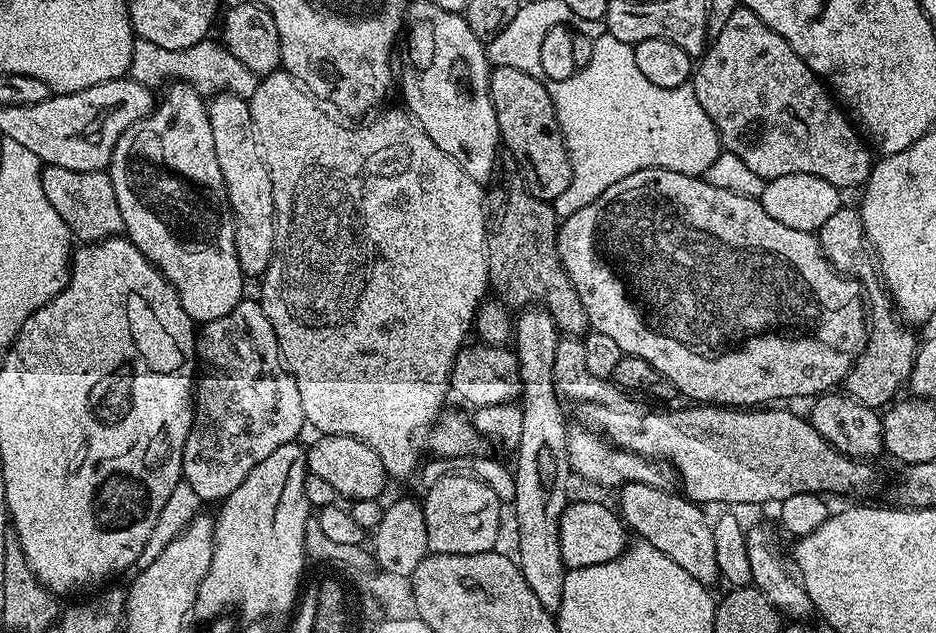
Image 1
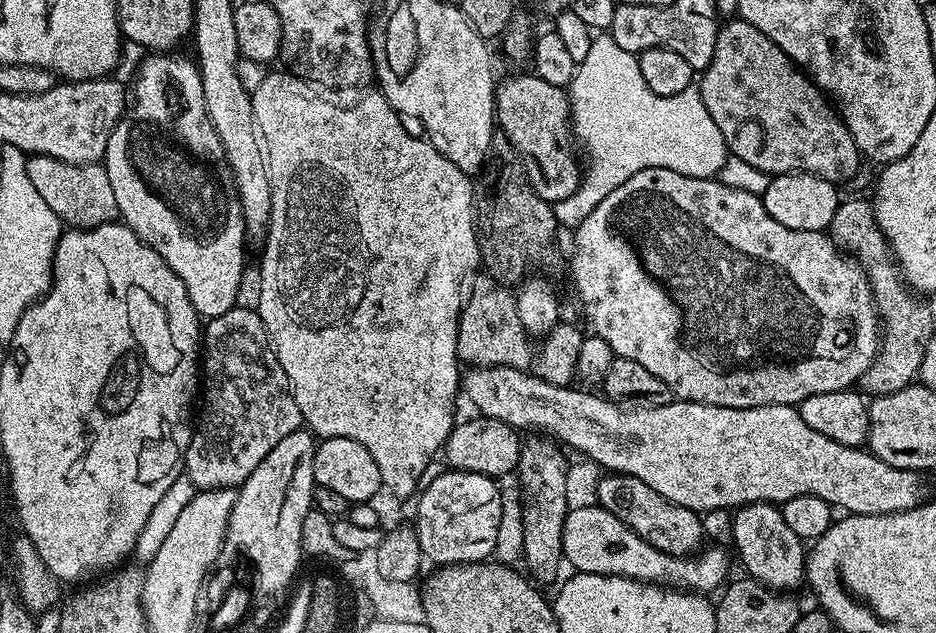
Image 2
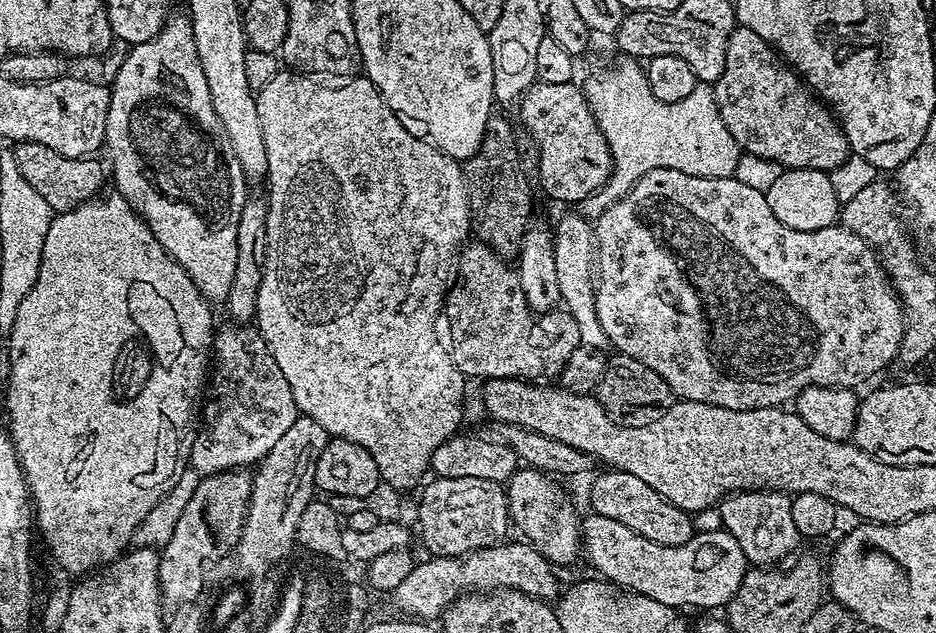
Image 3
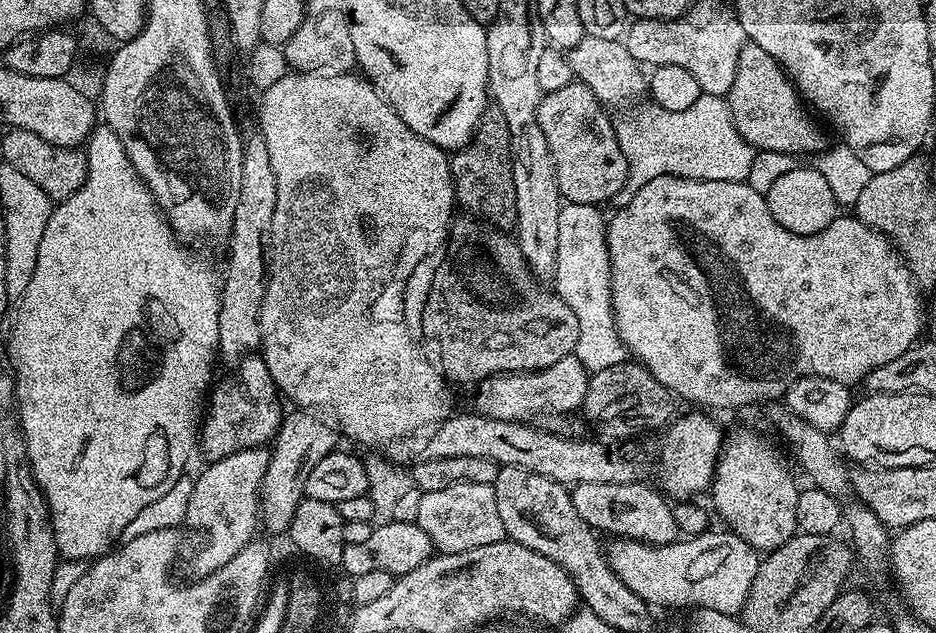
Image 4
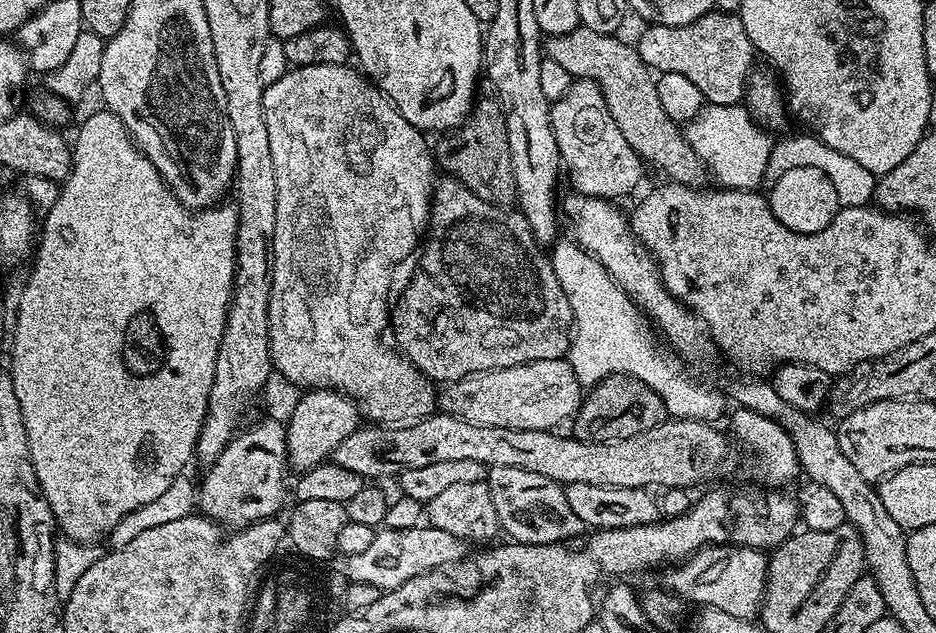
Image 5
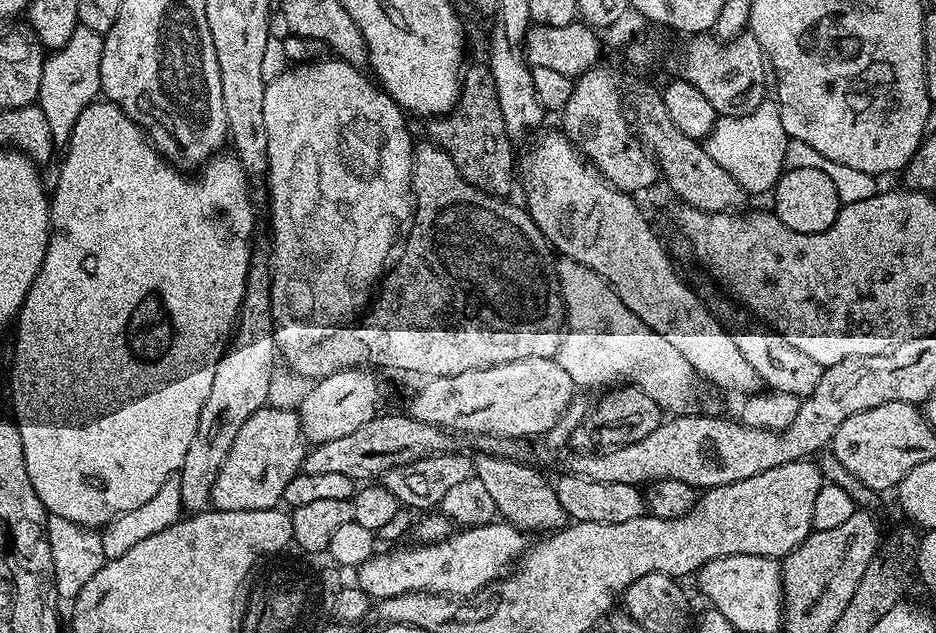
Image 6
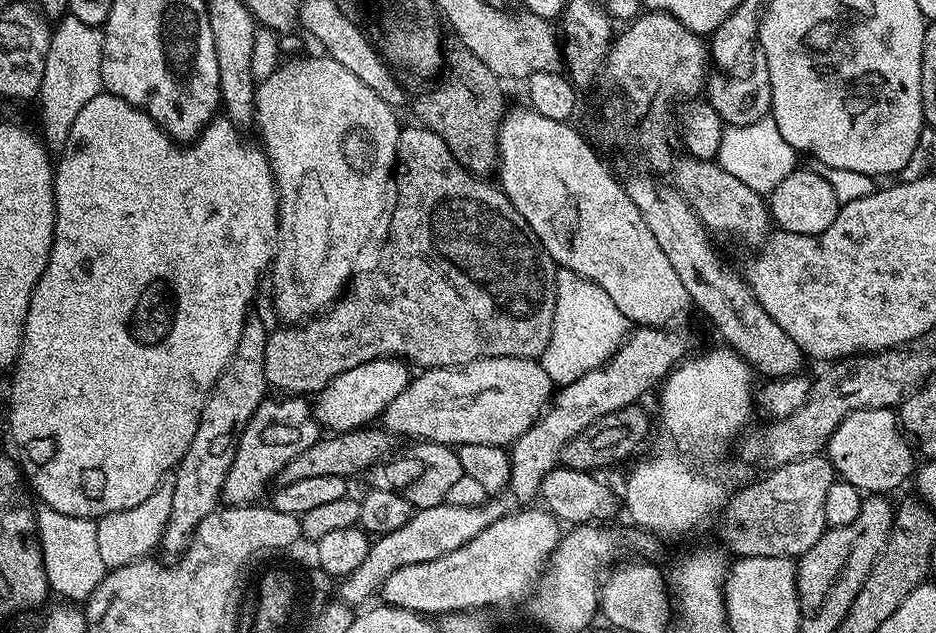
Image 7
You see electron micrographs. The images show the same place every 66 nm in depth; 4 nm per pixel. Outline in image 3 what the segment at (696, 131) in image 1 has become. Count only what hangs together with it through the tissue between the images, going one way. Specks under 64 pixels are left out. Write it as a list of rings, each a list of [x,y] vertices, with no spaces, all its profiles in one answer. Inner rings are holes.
[[[621,55],[613,68],[604,68],[583,85],[590,110],[606,138],[612,155],[612,173],[594,194],[581,200],[578,212],[594,222],[614,202],[624,197],[650,170],[682,170],[702,178],[735,176],[742,149],[734,142],[734,134],[726,130],[722,114],[718,114],[713,85],[696,83],[694,91],[682,102],[658,102],[650,94],[648,79],[641,61]]]

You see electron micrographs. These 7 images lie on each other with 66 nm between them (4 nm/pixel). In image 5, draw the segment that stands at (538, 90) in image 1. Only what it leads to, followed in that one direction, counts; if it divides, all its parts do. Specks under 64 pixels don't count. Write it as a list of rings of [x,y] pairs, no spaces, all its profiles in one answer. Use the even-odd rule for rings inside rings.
[[[577,79],[572,89],[561,100],[553,100],[550,104],[552,113],[550,122],[554,130],[554,142],[558,142],[560,151],[560,163],[566,173],[566,180],[573,184],[575,191],[581,196],[593,196],[599,200],[619,201],[619,196],[628,196],[640,184],[644,176],[646,165],[639,154],[627,146],[612,148],[612,136],[614,140],[614,125],[612,115],[606,106],[606,98],[602,90],[593,80]]]

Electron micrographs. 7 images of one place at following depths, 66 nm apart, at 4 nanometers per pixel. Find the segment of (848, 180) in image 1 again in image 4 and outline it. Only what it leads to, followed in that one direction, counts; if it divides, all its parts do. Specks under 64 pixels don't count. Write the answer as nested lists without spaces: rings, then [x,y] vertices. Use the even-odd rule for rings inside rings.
[[[745,43],[738,54],[734,86],[730,86],[726,99],[738,134],[742,134],[752,149],[762,152],[774,150],[797,158],[803,157],[803,152],[819,154],[824,151],[826,141],[823,130],[816,125],[817,117],[806,107],[784,67],[773,56],[766,54],[762,46]]]

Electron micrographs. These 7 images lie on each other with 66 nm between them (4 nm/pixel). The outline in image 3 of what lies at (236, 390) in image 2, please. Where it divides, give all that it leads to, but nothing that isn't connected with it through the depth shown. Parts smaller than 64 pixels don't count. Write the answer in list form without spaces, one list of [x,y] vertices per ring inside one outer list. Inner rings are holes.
[[[228,322],[221,332],[219,329],[215,333],[212,351],[214,367],[210,372],[210,398],[202,404],[202,419],[198,424],[190,461],[192,469],[200,473],[201,477],[213,476],[219,472],[248,470],[259,465],[264,456],[274,450],[274,446],[282,439],[282,434],[294,426],[298,415],[294,394],[290,394],[290,382],[282,378],[282,370],[278,370],[278,362],[274,362],[274,354],[270,354],[259,328],[245,326],[240,322]]]

